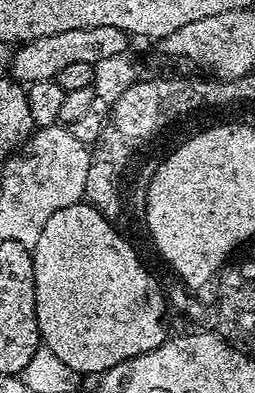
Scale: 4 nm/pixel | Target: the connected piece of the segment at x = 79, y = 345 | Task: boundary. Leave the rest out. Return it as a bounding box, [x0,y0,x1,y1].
[31,203,166,374]

